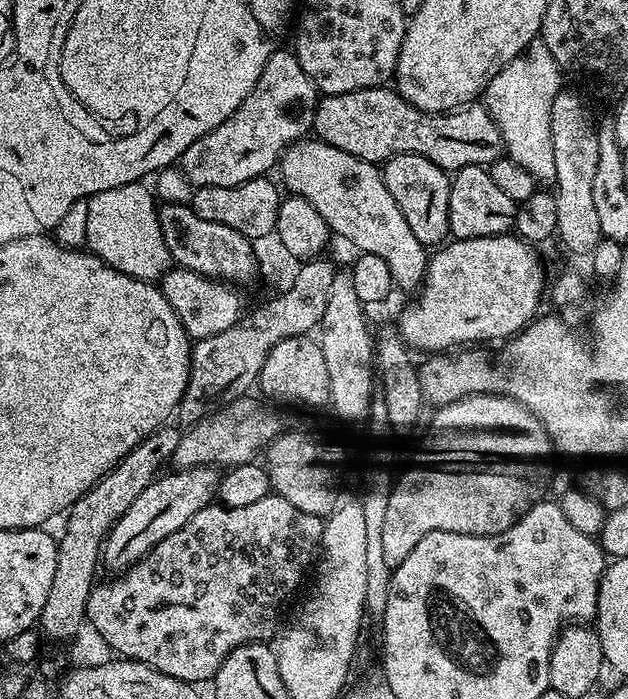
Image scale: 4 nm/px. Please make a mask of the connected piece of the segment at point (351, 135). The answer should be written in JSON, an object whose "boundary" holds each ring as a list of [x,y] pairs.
{"boundary":[[[388,86],[363,88],[350,94],[321,95],[316,102],[312,132],[330,146],[346,150],[346,154],[369,160],[371,164],[379,165],[398,154],[422,154],[430,158],[434,166],[444,169],[449,174],[455,174],[458,169],[475,164],[490,165],[501,159],[506,152],[503,134],[483,103],[473,102],[463,108],[457,108],[455,112],[423,112],[403,100],[399,92]]]}

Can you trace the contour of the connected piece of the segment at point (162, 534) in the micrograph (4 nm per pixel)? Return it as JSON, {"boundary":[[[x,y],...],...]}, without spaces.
{"boundary":[[[182,468],[171,471],[165,471],[150,486],[146,486],[146,490],[134,498],[130,510],[126,510],[126,514],[122,514],[122,518],[118,518],[116,525],[109,530],[102,545],[103,571],[105,568],[108,574],[125,572],[147,552],[154,550],[162,538],[170,538],[174,530],[182,530],[182,526],[186,526],[186,522],[190,522],[198,510],[207,508],[217,499],[221,473],[216,468]]]}

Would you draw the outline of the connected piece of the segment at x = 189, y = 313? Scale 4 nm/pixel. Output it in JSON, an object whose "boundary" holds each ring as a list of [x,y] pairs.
{"boundary":[[[179,266],[171,267],[161,276],[158,287],[193,341],[210,338],[210,334],[222,334],[222,330],[230,330],[230,326],[234,326],[246,311],[244,300],[236,293],[239,291],[233,285],[223,280],[212,280],[202,274],[194,274]]]}

